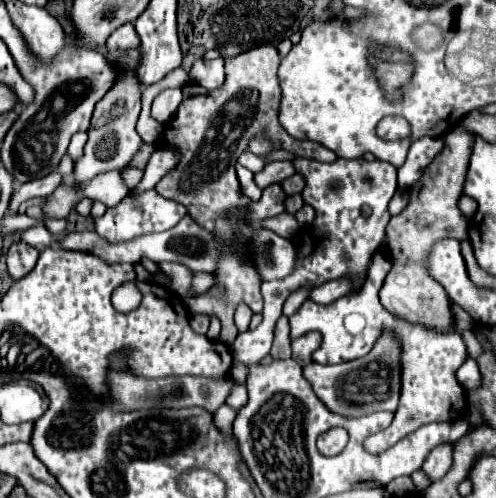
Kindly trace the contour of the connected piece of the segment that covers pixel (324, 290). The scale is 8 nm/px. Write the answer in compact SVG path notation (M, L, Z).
M336 279L336 281L328 281L320 287L314 287L310 291L310 299L314 299L316 303L332 303L342 295L348 295L352 291L352 285L348 279Z

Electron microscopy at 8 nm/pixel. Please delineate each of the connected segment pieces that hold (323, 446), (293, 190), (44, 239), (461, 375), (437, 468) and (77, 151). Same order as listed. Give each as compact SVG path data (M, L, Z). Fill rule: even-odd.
M340 427L330 429L324 435L320 435L320 439L318 439L318 451L322 455L328 455L328 457L330 455L338 455L346 447L346 441L348 441L348 433L344 429L340 429Z
M295 173L291 177L285 179L281 183L281 186L287 195L294 195L302 193L302 189L304 189L304 181L302 181L302 177L300 177L298 173Z
M36 223L34 227L22 231L22 233L20 233L20 239L22 239L24 243L32 245L32 247L38 247L38 249L58 245L58 239L56 239L44 225L40 225L40 223Z
M466 359L464 361L464 365L460 367L456 373L456 377L464 387L464 389L472 389L472 387L478 387L480 385L480 369L477 364L477 361L474 361L474 359Z
M444 443L444 445L438 445L430 451L422 469L430 475L432 481L438 481L440 477L444 477L448 473L450 465L452 465L452 445Z
M78 133L72 137L72 143L70 143L70 151L68 151L68 157L76 163L76 159L80 159L82 155L82 145L86 143L86 133ZM74 151L74 153L72 153Z

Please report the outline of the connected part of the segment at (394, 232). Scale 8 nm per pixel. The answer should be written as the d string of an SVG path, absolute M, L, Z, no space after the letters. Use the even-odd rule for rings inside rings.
M456 127L444 135L444 149L424 169L424 175L408 191L408 205L402 213L394 215L386 227L386 247L392 257L392 269L380 289L382 305L408 323L432 327L432 331L454 331L452 301L446 289L428 275L426 259L432 243L446 237L468 237L468 223L458 209L462 185L468 171L472 133Z

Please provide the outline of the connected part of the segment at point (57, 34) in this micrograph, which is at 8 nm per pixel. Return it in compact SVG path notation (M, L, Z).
M20 1L6 3L6 9L14 27L24 35L28 51L42 63L52 61L66 45L62 25L46 9L30 7Z

